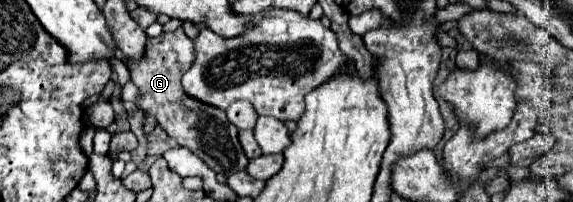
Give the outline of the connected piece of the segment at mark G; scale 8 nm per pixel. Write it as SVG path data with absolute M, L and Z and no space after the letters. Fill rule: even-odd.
M182 27L174 33L148 37L144 55L140 59L126 59L124 63L130 71L132 83L138 87L138 109L146 117L154 117L158 127L162 127L170 135L170 139L174 139L178 145L188 147L216 173L230 175L246 169L248 157L240 147L238 129L228 121L226 111L186 95L180 85L184 69L192 65L192 39L182 31Z

